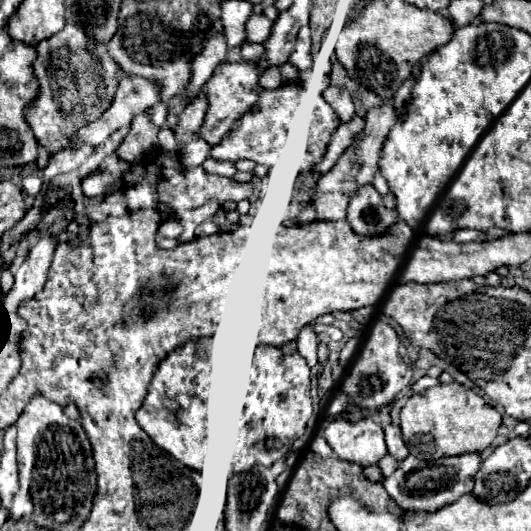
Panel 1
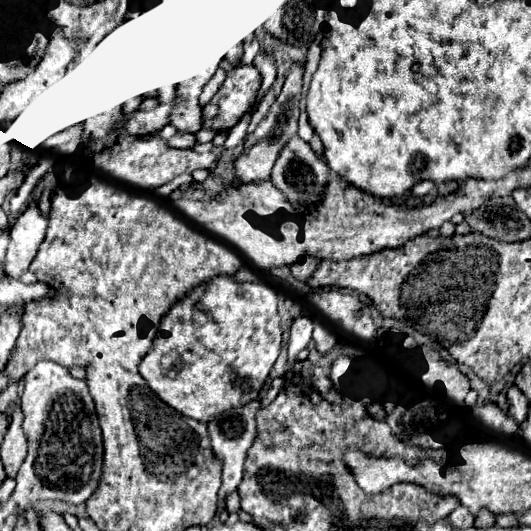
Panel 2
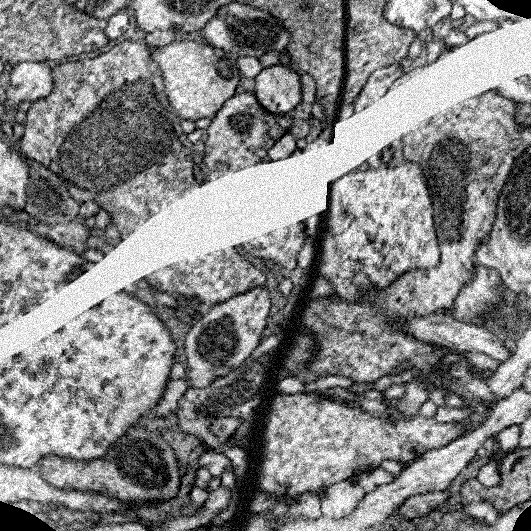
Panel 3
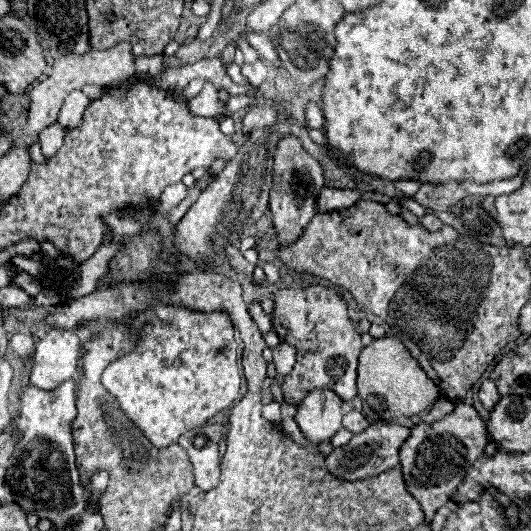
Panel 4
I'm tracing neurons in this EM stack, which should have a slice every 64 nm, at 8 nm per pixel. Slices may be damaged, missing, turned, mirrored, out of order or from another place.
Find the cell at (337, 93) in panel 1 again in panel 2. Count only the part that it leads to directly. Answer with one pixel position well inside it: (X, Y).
(267, 65)

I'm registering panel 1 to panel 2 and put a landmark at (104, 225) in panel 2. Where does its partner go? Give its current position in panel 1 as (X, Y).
(109, 282)

